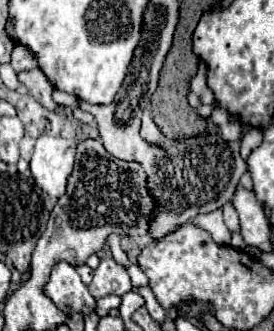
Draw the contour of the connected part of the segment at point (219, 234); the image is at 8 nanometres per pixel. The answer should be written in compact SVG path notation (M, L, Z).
M222 209L212 211L212 213L206 213L206 215L200 215L198 219L200 219L200 227L204 231L208 231L216 239L218 245L230 245L230 231L224 225Z

